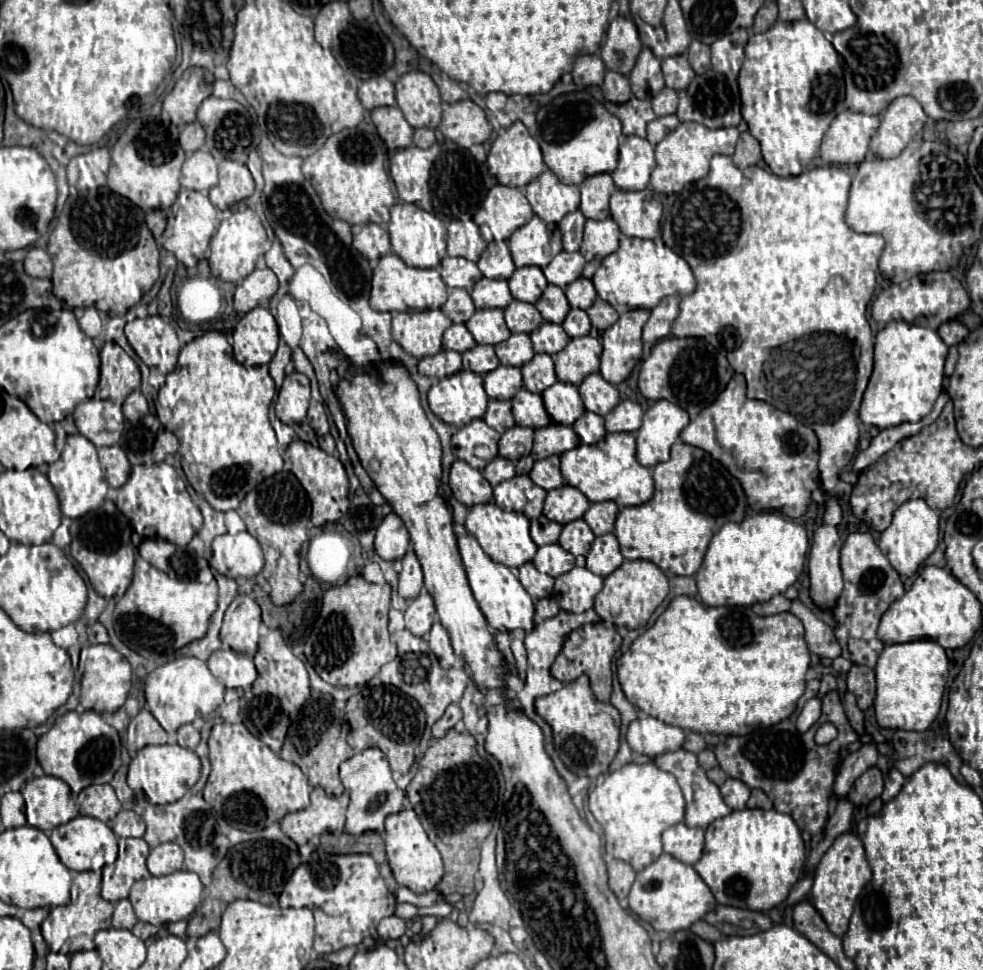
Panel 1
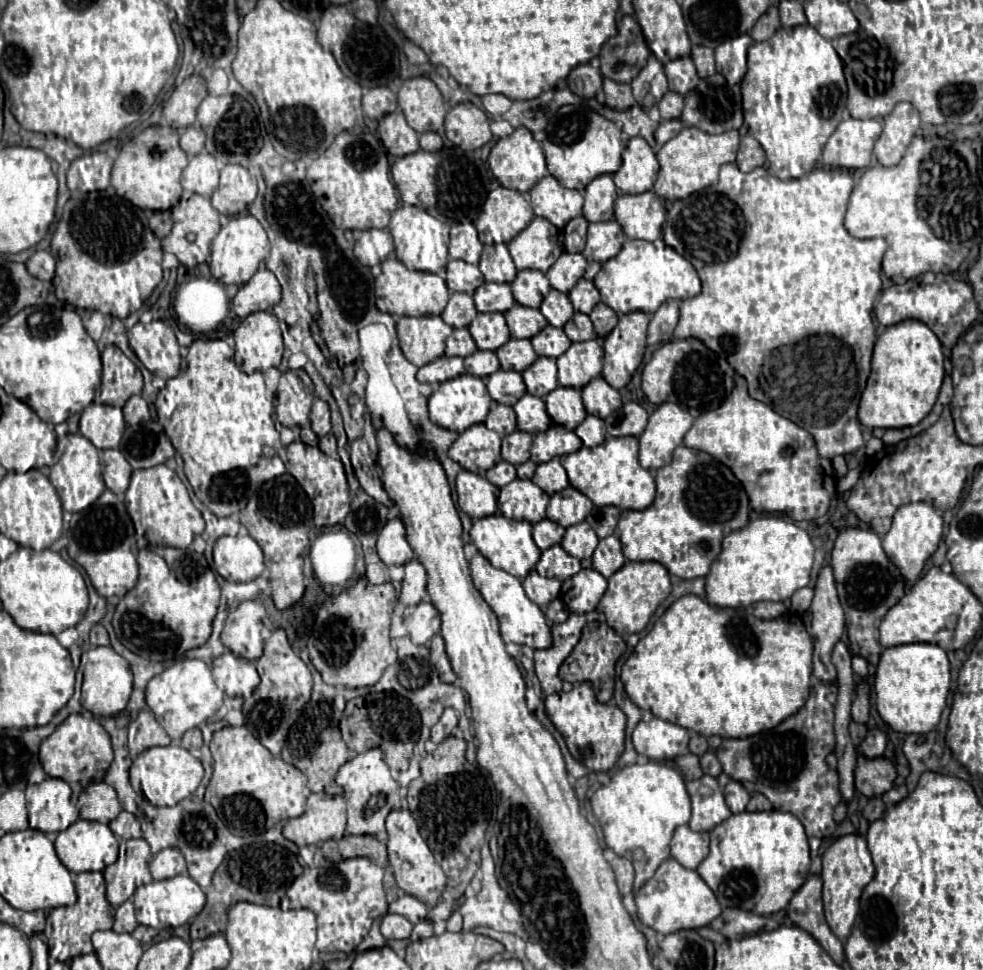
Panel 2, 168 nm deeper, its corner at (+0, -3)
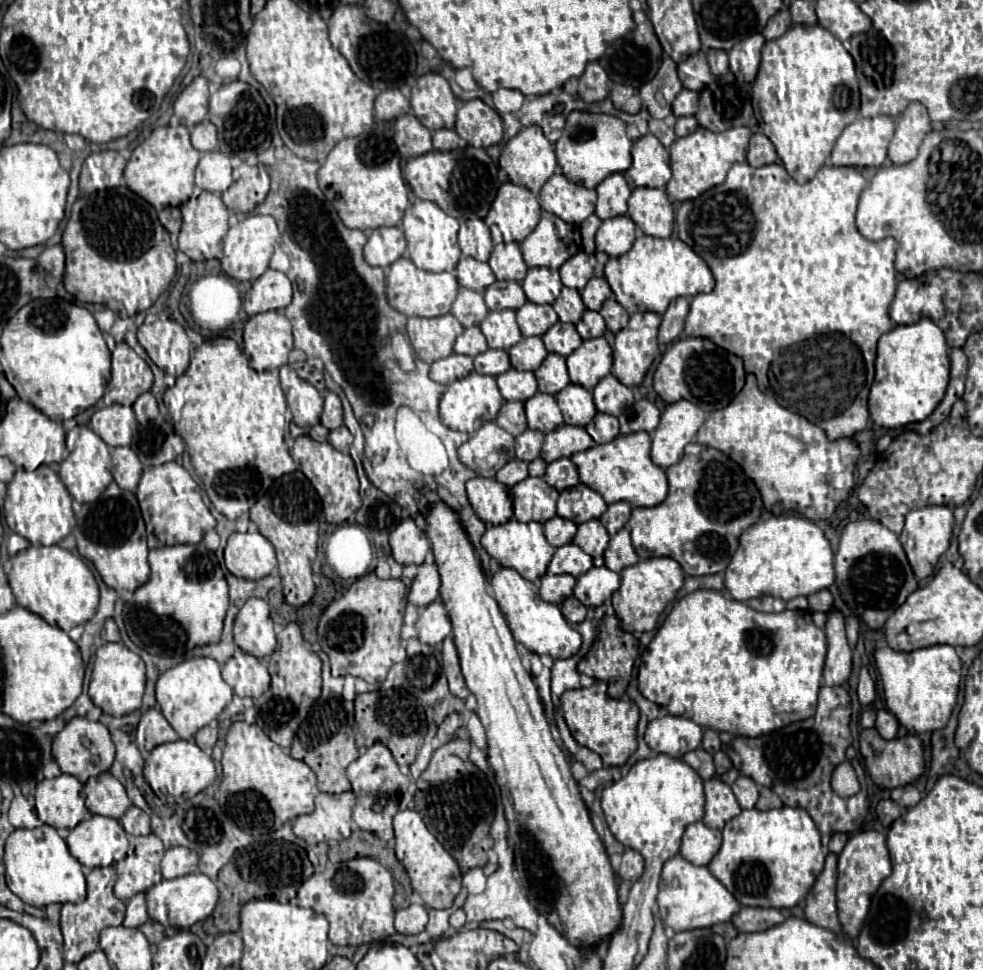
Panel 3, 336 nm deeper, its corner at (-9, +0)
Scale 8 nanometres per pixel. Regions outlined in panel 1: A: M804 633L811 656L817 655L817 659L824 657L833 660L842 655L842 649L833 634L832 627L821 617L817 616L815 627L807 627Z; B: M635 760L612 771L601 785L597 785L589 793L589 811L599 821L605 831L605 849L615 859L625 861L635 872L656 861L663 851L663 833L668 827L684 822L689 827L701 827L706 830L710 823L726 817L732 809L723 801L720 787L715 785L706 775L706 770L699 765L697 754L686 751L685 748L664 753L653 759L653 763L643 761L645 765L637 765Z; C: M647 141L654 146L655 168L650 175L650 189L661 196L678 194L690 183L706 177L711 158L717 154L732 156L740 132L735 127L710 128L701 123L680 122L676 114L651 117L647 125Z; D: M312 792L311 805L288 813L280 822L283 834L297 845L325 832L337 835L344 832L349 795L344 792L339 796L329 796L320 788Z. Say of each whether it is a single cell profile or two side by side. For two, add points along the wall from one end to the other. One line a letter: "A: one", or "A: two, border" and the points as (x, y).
A: one
B: two, border (652, 763), (658, 768), (669, 772), (676, 780), (685, 803), (684, 821)
C: two, border (680, 122), (667, 134), (654, 146)
D: one

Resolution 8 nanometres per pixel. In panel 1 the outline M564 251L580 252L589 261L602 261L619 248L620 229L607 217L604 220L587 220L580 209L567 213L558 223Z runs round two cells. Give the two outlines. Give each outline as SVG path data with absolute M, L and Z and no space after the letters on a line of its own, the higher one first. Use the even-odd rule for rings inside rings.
M577 208L572 213L567 213L563 220L558 223L564 251L569 251L569 253L579 252L584 234L584 225L587 221L580 209Z
M611 216L604 220L589 219L584 225L579 252L586 262L602 261L619 248L619 242L620 229Z

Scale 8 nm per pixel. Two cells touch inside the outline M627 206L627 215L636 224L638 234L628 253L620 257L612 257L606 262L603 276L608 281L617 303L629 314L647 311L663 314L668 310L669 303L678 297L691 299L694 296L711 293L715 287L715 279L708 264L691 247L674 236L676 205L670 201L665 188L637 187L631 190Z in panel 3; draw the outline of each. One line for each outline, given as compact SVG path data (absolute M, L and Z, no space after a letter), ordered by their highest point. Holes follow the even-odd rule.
M637 187L631 190L627 206L627 215L636 224L638 233L658 238L674 237L676 205L670 201L665 188Z
M638 233L628 253L606 262L603 278L613 291L613 298L629 314L651 311L663 314L678 297L694 298L711 291L715 279L704 259L676 236L658 238Z

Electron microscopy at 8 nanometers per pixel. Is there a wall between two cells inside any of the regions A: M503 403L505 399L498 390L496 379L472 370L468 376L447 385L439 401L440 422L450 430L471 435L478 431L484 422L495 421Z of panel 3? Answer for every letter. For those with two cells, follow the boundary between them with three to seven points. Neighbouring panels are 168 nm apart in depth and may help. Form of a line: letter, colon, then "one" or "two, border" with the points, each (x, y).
A: one

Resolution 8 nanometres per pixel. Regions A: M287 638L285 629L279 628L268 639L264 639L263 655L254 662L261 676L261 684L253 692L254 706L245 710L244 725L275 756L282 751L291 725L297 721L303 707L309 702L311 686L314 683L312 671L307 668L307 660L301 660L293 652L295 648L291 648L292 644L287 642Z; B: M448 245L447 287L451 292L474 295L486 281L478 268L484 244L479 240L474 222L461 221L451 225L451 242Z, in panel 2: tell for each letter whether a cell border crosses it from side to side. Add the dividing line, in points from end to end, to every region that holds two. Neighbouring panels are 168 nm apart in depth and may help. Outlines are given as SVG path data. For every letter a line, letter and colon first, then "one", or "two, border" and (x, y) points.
A: one
B: two, border (450, 259), (462, 259), (477, 265)

